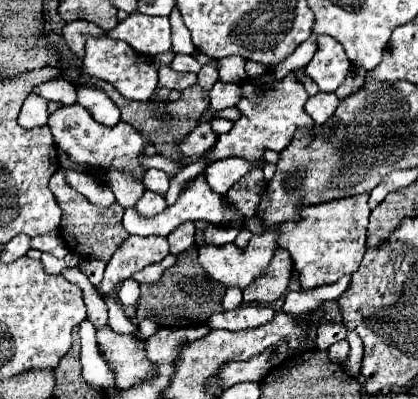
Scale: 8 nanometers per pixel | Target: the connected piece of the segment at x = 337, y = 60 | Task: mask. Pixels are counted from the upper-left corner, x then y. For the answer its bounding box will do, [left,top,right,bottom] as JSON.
[304,36,352,92]

